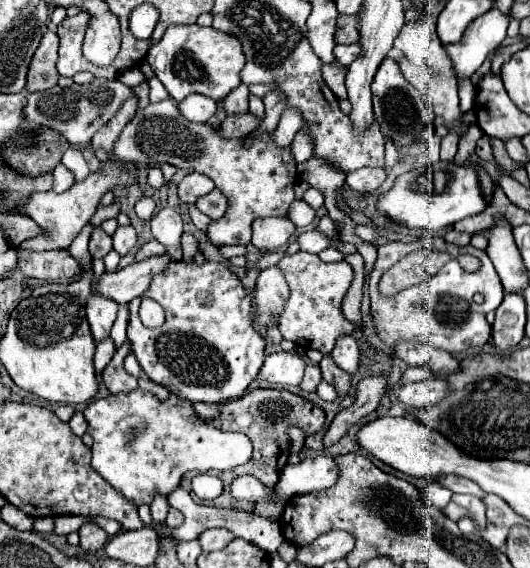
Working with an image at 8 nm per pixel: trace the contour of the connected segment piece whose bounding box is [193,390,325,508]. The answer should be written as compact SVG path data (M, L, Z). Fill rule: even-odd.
M249 390L245 396L219 404L219 416L217 418L209 418L205 420L209 426L219 428L219 430L229 430L229 432L241 432L245 436L249 436L249 440L253 442L253 460L249 464L237 466L233 470L225 470L225 472L211 472L213 476L217 476L223 482L223 494L215 500L199 500L197 496L193 496L193 500L205 506L219 506L219 508L231 508L235 506L235 502L229 496L229 484L235 476L241 474L253 474L257 476L263 484L277 484L281 470L287 464L287 458L291 454L291 440L287 430L291 426L301 428L305 434L315 434L323 428L325 422L325 414L321 408L317 408L315 404L303 400L297 394L291 394L287 390Z

